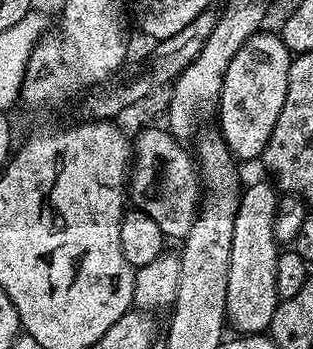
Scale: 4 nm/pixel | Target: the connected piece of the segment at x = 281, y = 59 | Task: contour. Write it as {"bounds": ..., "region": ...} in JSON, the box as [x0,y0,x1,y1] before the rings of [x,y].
{"bounds":[218,30,293,161],"region":[[[267,30],[255,32],[253,36],[246,38],[246,42],[242,42],[242,50],[238,50],[234,58],[230,58],[230,66],[226,66],[226,74],[222,78],[218,131],[237,161],[259,161],[263,157],[266,142],[270,142],[270,134],[274,134],[274,122],[278,122],[278,114],[282,114],[282,102],[286,102],[286,86],[293,59],[293,53],[285,46],[284,39],[275,31],[267,32]]]}

